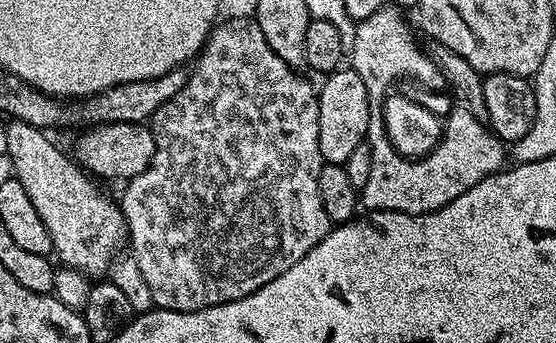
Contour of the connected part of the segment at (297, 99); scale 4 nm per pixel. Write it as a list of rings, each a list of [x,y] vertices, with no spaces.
[[[251,17],[232,18],[229,22],[223,22],[221,21],[219,24],[213,26],[212,33],[208,35],[208,41],[205,42],[203,50],[200,51],[194,65],[188,71],[188,79],[185,86],[182,87],[182,92],[178,92],[178,96],[174,96],[174,100],[166,100],[166,104],[162,104],[162,108],[158,108],[158,112],[154,112],[154,116],[150,120],[150,129],[154,136],[154,156],[150,160],[146,172],[127,179],[125,186],[128,187],[124,190],[124,199],[119,199],[118,202],[120,209],[124,211],[124,222],[128,226],[127,241],[130,243],[130,256],[138,264],[138,272],[142,272],[142,280],[146,280],[147,286],[150,287],[150,296],[153,303],[162,310],[201,310],[202,308],[210,308],[211,306],[226,304],[234,300],[242,300],[246,296],[250,296],[250,292],[254,292],[258,288],[270,284],[270,280],[274,280],[274,276],[282,276],[282,272],[286,272],[286,268],[298,264],[298,260],[302,260],[302,256],[306,256],[306,252],[310,252],[310,248],[314,248],[314,244],[322,241],[328,235],[330,229],[330,223],[326,216],[326,208],[322,208],[322,196],[318,196],[318,172],[322,165],[322,159],[320,157],[320,149],[318,148],[317,87],[315,85],[311,86],[300,75],[300,72],[288,66],[286,60],[282,60],[282,56],[278,56],[274,52],[274,48],[270,48],[270,44],[266,44],[266,36],[262,36],[262,28],[258,28],[258,24]]]

